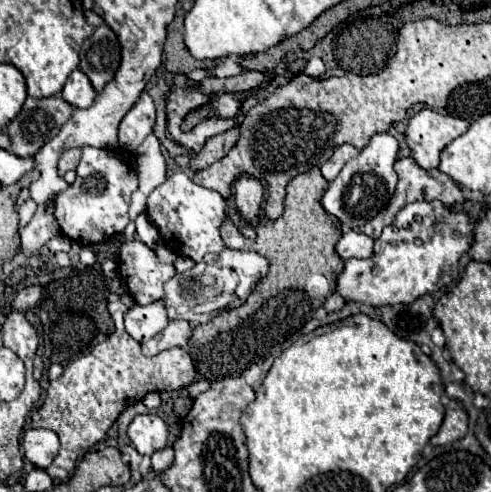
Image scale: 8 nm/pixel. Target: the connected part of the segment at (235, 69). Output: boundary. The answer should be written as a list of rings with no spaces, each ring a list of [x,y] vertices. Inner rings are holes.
[[[231,59],[207,70],[209,73],[212,73],[212,75],[218,78],[235,76],[244,71],[237,60]]]

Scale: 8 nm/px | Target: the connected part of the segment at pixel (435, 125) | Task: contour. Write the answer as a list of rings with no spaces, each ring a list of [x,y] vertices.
[[[424,107],[408,121],[406,141],[412,149],[412,157],[422,169],[436,169],[440,165],[440,151],[456,137],[468,131],[470,123],[460,117],[440,115],[430,107]]]

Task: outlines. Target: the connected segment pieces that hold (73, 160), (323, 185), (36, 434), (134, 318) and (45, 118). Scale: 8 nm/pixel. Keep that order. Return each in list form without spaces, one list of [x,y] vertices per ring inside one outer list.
[[[68,149],[68,151],[60,157],[60,161],[58,161],[58,175],[64,177],[66,171],[76,169],[78,161],[80,161],[80,149]]]
[[[312,167],[288,183],[284,213],[276,221],[268,221],[252,245],[256,253],[270,259],[268,275],[260,279],[242,307],[222,311],[212,321],[194,327],[186,351],[192,355],[198,379],[238,377],[252,363],[270,367],[314,317],[312,301],[306,301],[304,295],[304,275],[312,275],[312,271],[338,275],[344,269],[344,261],[334,249],[342,237],[342,223],[334,215],[328,215],[320,203],[328,185],[324,175],[320,175],[320,167]]]
[[[28,429],[22,439],[22,449],[30,463],[46,469],[48,463],[52,463],[52,459],[56,457],[56,451],[60,449],[60,439],[54,431],[48,429]]]
[[[154,301],[148,305],[134,305],[126,313],[124,323],[128,335],[134,337],[138,343],[144,343],[154,335],[158,335],[160,331],[164,331],[164,327],[168,325],[166,307],[162,301]]]
[[[62,95],[46,99],[28,97],[18,117],[4,131],[12,141],[12,153],[24,159],[32,157],[44,143],[58,135],[72,111],[72,105],[66,103]]]

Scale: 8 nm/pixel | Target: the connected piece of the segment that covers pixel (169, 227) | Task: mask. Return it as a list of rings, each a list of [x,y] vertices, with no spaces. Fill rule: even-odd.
[[[178,171],[168,175],[168,179],[150,193],[146,213],[158,227],[160,237],[168,247],[172,247],[178,255],[190,257],[198,263],[206,253],[220,253],[224,249],[218,231],[224,221],[224,209],[226,201],[220,193],[192,183],[192,179],[186,173]]]

